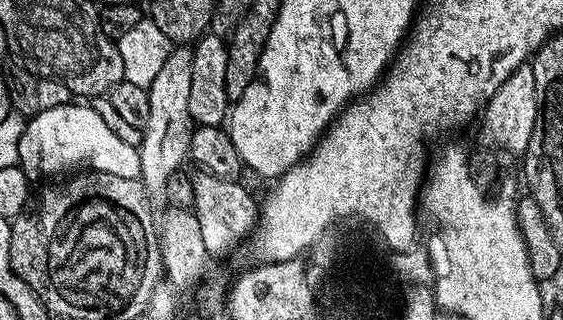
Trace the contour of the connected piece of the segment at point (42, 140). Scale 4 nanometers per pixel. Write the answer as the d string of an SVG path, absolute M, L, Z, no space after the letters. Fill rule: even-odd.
M69 103L29 118L19 139L18 164L30 181L79 169L138 179L141 171L139 148L119 139L86 103Z

